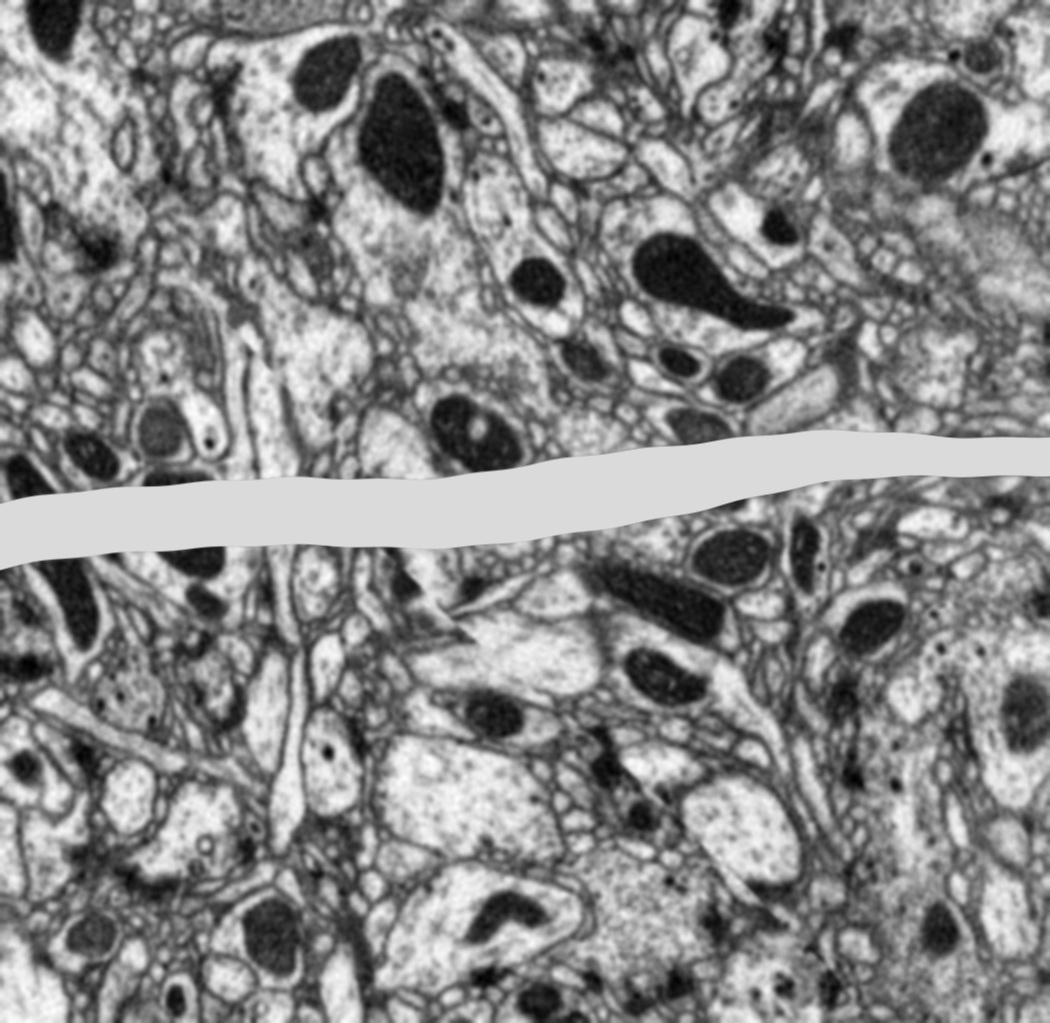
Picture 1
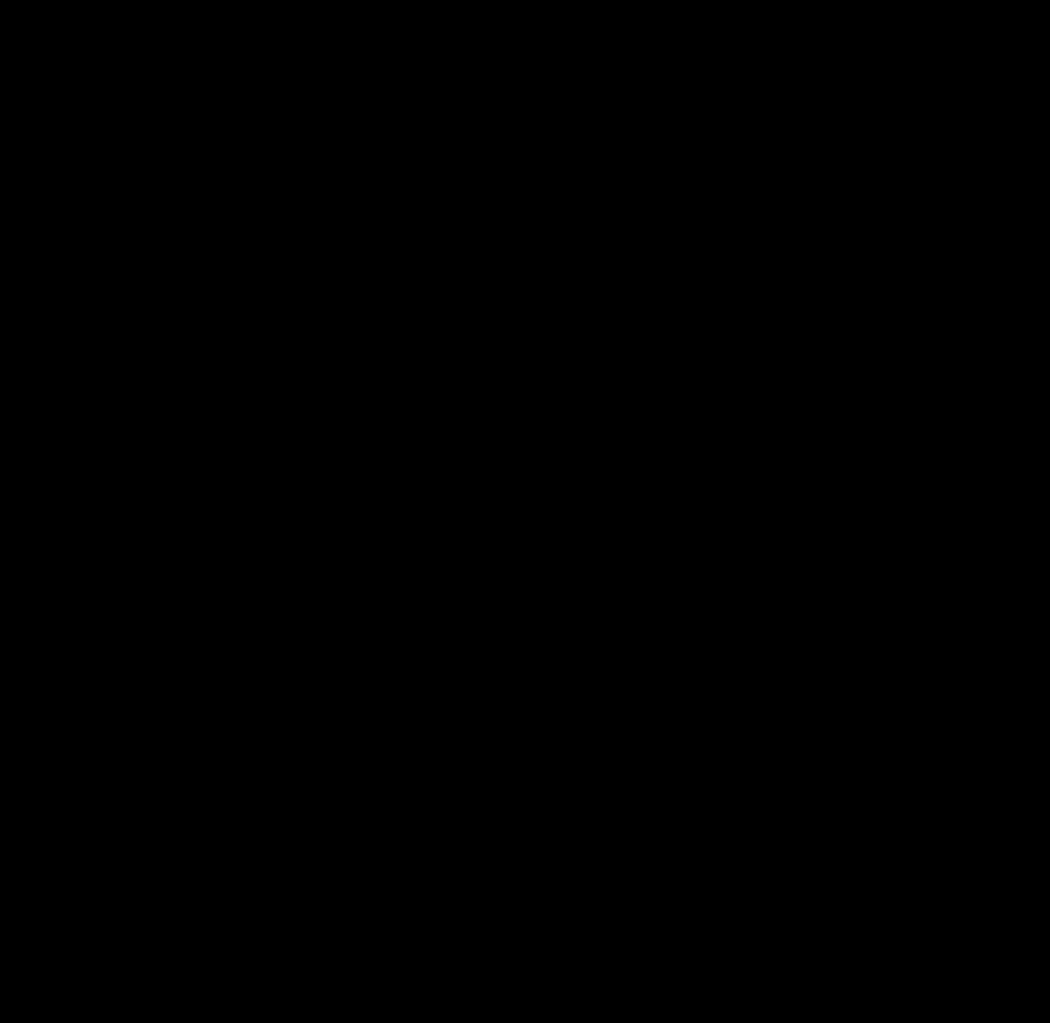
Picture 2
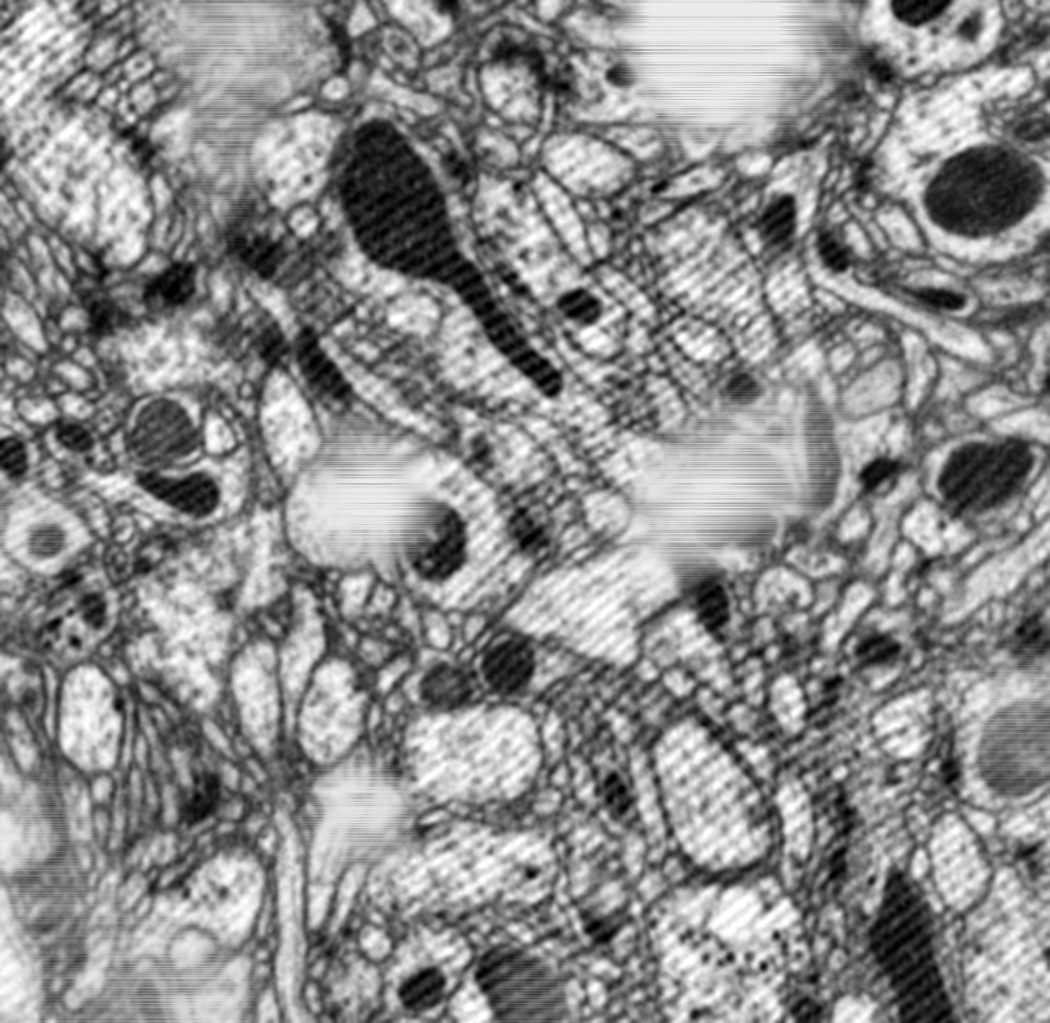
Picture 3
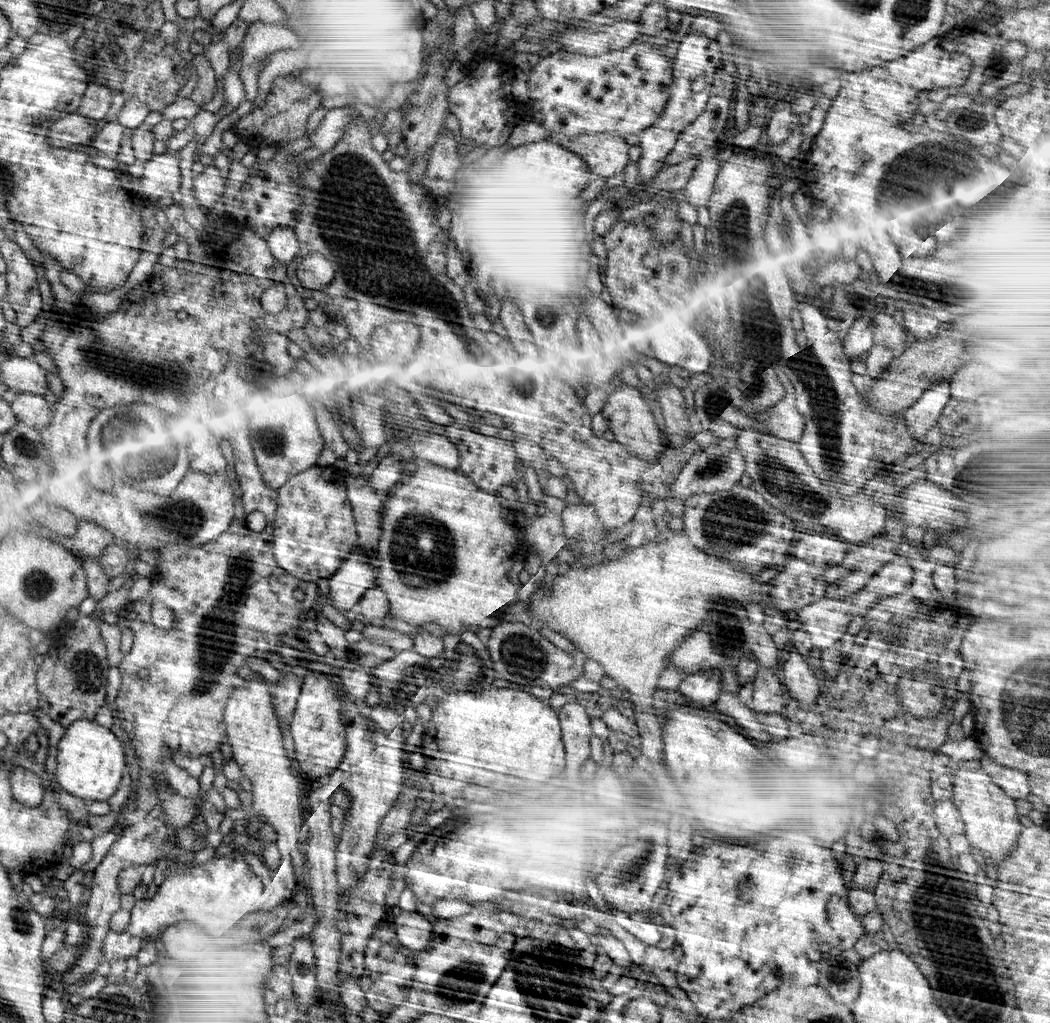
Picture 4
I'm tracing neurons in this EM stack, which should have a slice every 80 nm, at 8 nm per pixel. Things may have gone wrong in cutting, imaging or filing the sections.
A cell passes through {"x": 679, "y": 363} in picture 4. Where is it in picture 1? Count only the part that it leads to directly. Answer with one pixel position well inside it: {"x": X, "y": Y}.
{"x": 632, "y": 315}

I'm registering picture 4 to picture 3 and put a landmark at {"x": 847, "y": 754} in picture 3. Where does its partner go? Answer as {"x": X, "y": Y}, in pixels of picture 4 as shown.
{"x": 868, "y": 726}

